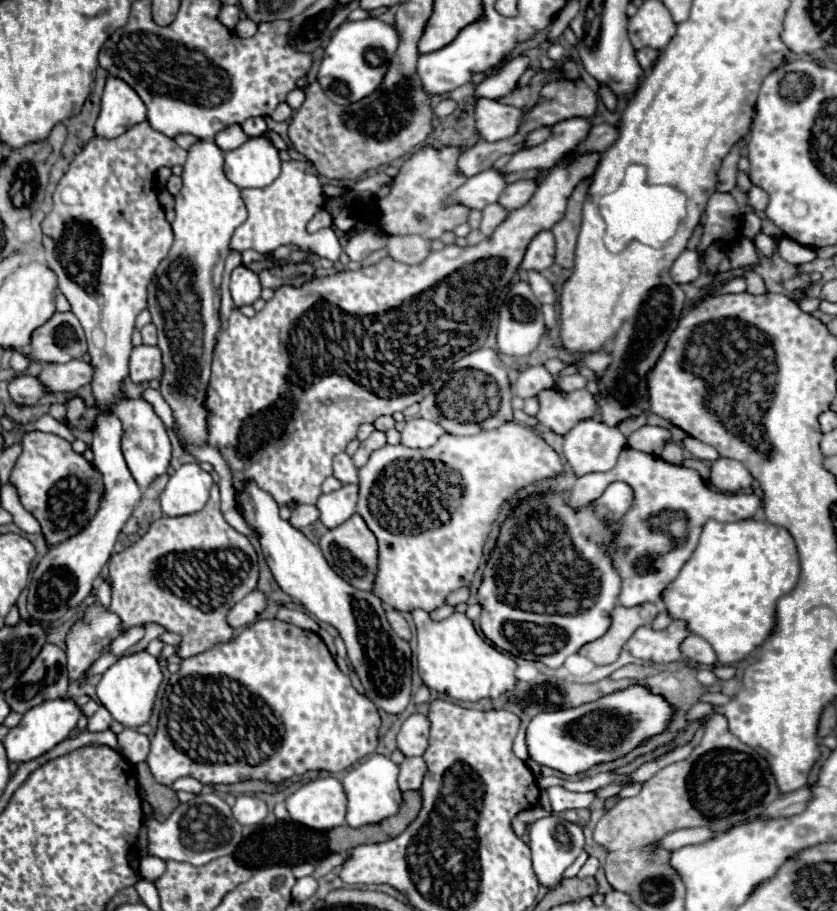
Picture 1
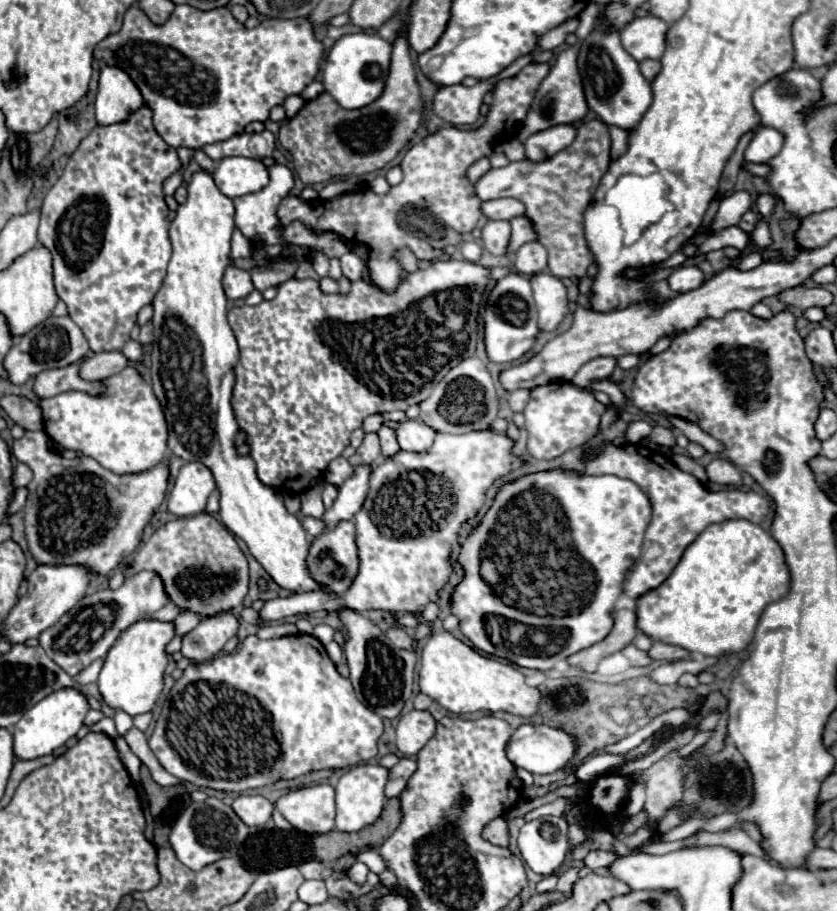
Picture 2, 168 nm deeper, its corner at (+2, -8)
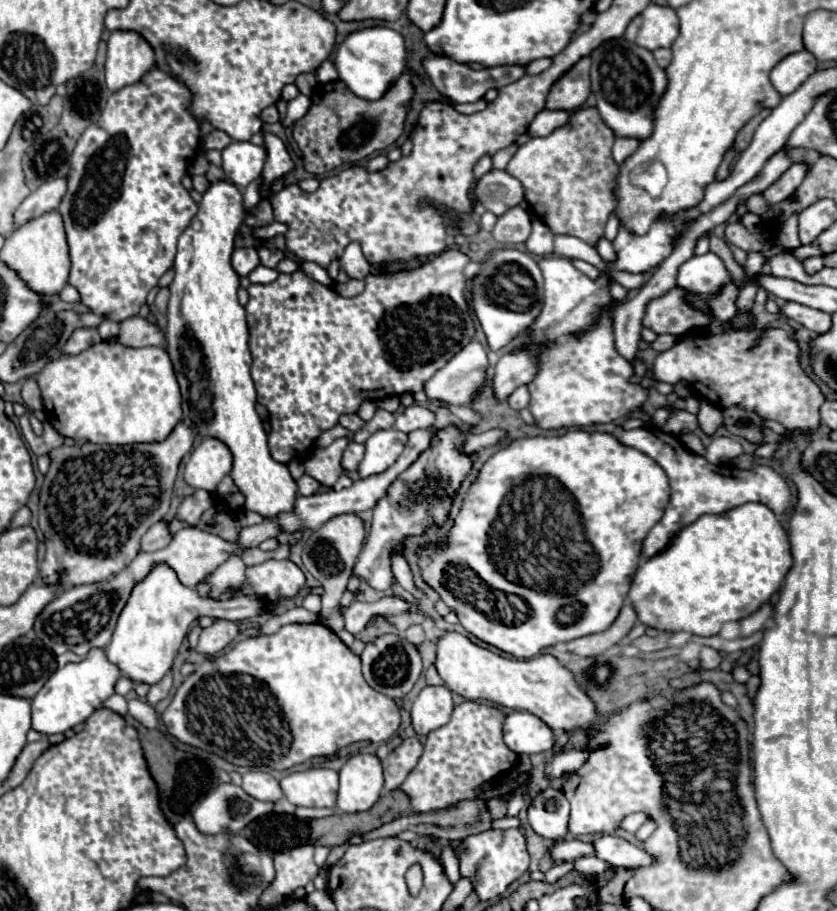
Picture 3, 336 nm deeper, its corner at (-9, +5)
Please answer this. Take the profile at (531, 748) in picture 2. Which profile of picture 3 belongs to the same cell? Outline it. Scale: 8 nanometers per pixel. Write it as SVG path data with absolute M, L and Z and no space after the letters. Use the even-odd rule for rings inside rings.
M512 711L504 717L504 743L514 753L542 753L554 747L554 731L528 711Z

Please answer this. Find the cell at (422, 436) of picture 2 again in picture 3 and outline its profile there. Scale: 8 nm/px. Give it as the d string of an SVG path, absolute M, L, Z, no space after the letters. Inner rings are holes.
M422 405L406 407L402 413L396 415L396 423L394 423L394 427L398 431L404 431L404 433L432 427L432 425L434 425L434 413Z

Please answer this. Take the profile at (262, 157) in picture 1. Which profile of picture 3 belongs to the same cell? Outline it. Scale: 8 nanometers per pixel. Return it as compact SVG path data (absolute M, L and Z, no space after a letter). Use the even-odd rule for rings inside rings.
M232 141L222 151L222 169L226 179L230 179L238 187L246 187L254 179L260 177L264 167L266 151L250 141Z

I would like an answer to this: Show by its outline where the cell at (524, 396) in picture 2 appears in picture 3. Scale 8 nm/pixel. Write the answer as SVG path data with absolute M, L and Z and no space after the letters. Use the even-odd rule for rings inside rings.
M524 385L518 387L518 389L508 397L508 405L510 405L512 409L516 409L516 411L528 407L528 403L530 403L530 395L528 395L528 389L526 389Z

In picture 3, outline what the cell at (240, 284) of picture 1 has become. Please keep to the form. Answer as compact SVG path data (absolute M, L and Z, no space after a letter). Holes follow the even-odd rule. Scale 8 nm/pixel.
M244 247L244 249L234 249L232 253L232 267L238 275L246 277L250 271L254 271L260 265L258 253L254 247Z

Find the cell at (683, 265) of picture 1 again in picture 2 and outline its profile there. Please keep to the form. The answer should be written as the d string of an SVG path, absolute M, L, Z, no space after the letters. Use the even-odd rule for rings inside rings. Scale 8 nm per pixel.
M679 266L673 270L673 274L667 278L671 290L675 292L687 292L695 290L703 284L703 272L697 266Z

